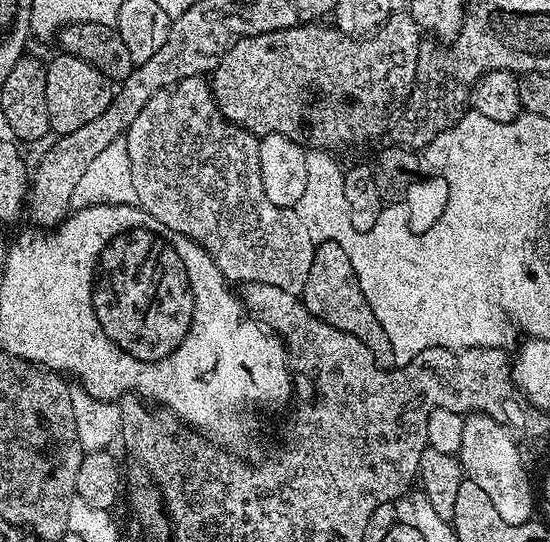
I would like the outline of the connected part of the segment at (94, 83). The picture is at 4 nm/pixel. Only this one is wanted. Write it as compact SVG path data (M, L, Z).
M60 55L46 64L46 114L50 118L51 131L65 136L98 118L98 114L110 106L114 88L103 74L90 66L90 62L77 56Z

